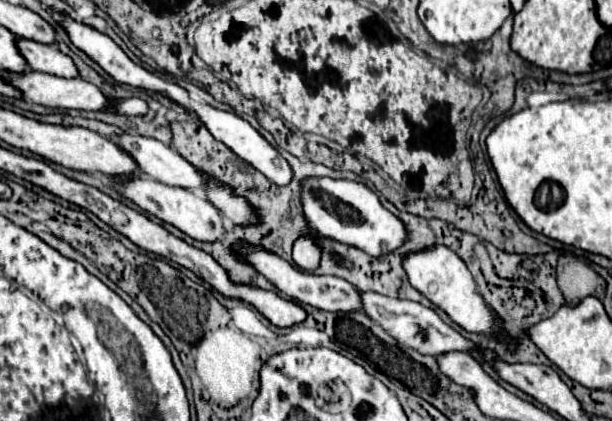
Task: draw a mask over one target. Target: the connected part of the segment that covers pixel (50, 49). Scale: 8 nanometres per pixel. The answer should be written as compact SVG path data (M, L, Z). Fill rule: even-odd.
M17 38L17 50L25 54L25 62L29 62L31 70L47 72L61 78L77 78L77 68L73 60L67 54L59 52L59 48L53 44L41 44L27 38Z

